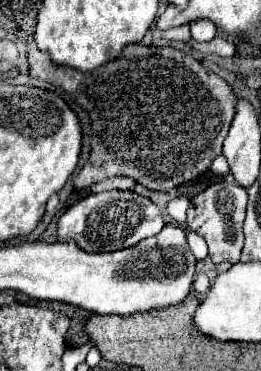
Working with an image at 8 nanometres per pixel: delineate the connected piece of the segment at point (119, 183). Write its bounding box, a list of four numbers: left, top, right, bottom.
[90,177,136,193]

